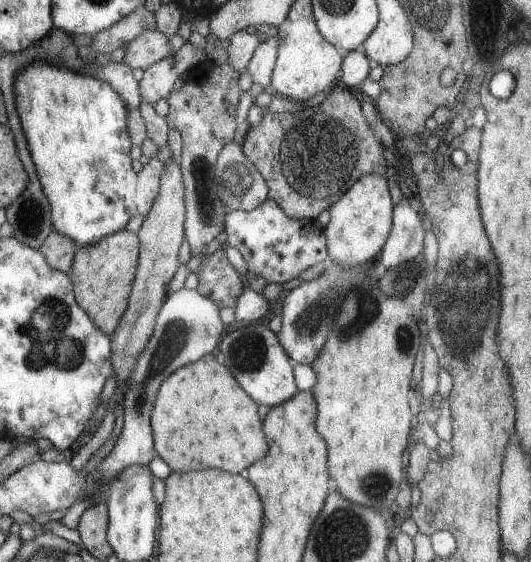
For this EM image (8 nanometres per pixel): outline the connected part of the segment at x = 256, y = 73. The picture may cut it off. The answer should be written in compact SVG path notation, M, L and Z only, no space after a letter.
M277 36L261 37L245 69L252 77L252 83L258 83L264 89L270 85L270 75L276 60Z

